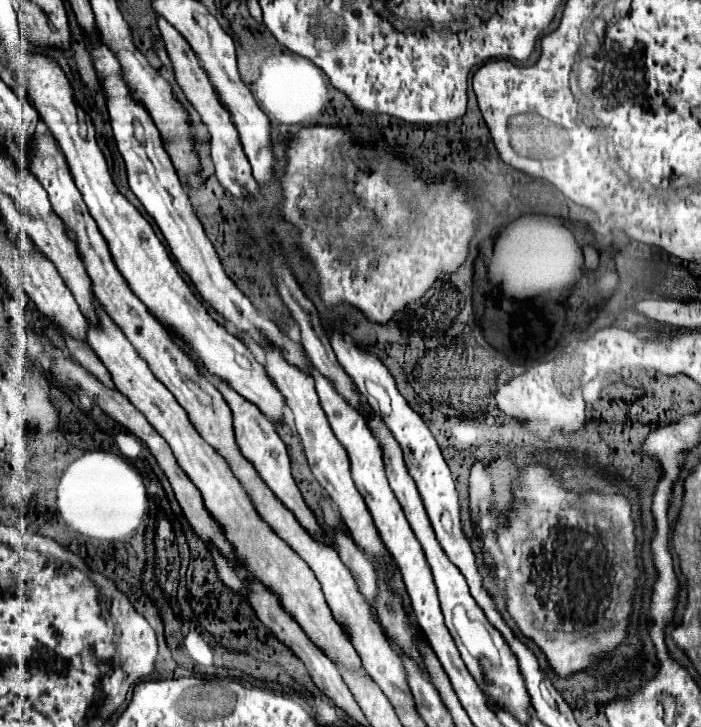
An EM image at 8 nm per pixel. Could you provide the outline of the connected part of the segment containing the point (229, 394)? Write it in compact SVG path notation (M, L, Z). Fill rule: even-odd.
M218 380L216 382L216 388L220 390L220 394L224 396L226 404L230 406L232 410L232 420L234 420L234 436L236 436L236 444L242 452L242 456L246 460L250 460L256 468L256 472L260 474L260 478L266 482L266 486L280 498L282 504L286 504L288 508L292 508L292 514L296 516L296 520L306 528L306 532L320 544L328 546L328 548L336 548L334 544L334 538L328 536L326 528L322 528L314 516L314 512L306 506L292 474L290 474L290 460L288 460L288 454L286 454L286 446L284 442L280 440L278 432L276 432L276 426L252 404L248 402L246 398L242 398L234 388L230 388L230 384L226 384L224 380Z

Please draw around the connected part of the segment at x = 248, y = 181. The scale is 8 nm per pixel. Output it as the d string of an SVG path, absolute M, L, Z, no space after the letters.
M164 18L158 20L158 28L162 32L162 40L166 44L166 52L168 52L168 58L172 62L172 68L174 68L174 74L176 74L176 82L178 86L182 88L184 96L188 98L188 102L194 106L194 110L200 114L202 122L208 126L208 132L210 132L210 144L212 144L212 160L214 160L214 166L216 166L216 176L220 180L220 184L232 192L234 196L238 198L244 198L244 196L258 196L258 184L252 176L252 168L250 168L250 162L242 150L242 144L240 144L240 138L238 138L238 130L228 114L228 110L220 104L206 72L202 70L200 62L196 60L196 54L192 52L192 48L188 46L188 42L180 36L180 32L176 32L176 28L172 28L172 24L168 24Z

